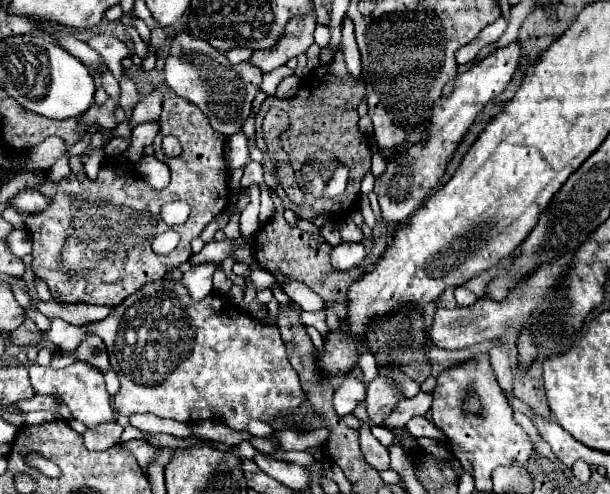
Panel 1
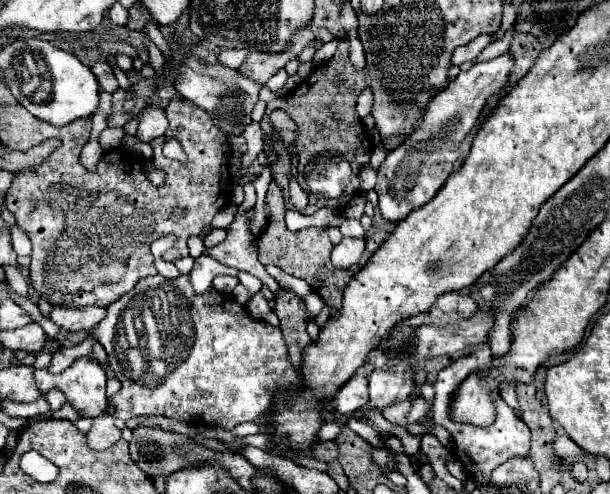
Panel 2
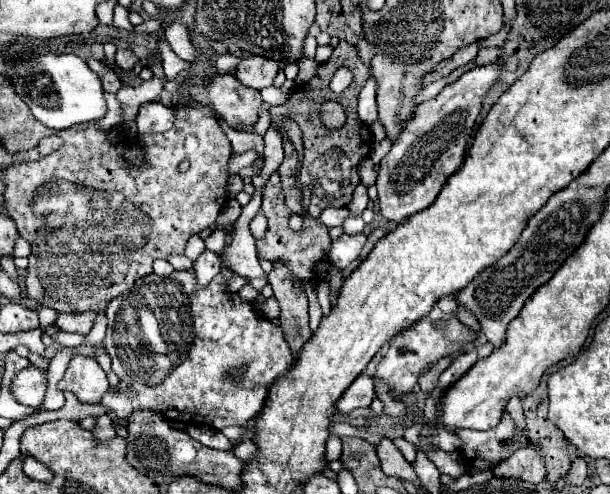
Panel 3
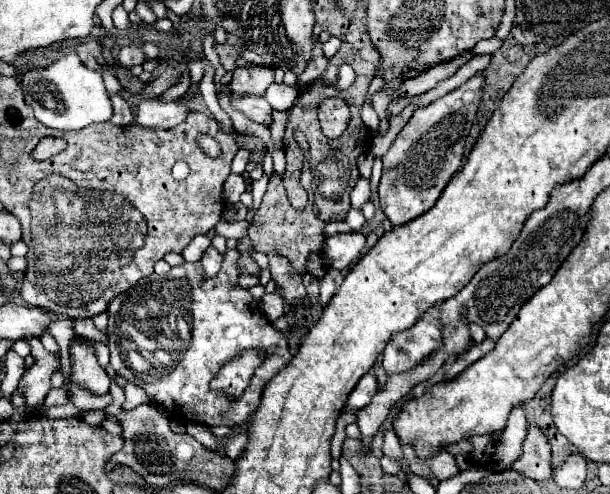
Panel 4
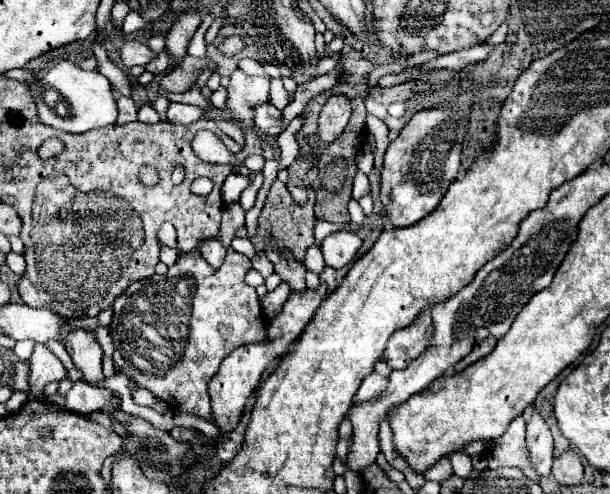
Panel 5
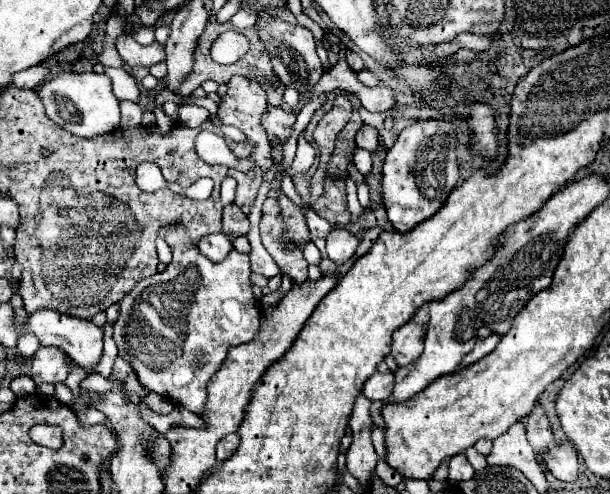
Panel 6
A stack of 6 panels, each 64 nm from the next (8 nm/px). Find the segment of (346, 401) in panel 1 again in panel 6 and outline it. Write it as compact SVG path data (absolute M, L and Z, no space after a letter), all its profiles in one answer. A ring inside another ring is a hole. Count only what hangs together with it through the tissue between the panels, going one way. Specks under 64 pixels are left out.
M374 372L364 384L362 392L370 400L388 400L388 396L392 394L392 384L394 384L392 372Z

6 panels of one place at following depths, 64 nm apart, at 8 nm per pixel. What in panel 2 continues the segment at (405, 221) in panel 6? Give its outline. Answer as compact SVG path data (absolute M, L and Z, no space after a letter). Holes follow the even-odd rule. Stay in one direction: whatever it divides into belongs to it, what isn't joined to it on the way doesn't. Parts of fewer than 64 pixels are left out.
M506 52L494 60L474 64L470 70L462 70L456 80L446 84L430 102L420 122L420 128L398 148L394 148L388 158L378 168L376 192L380 198L380 212L390 222L404 220L412 210L428 204L442 184L452 174L456 162L462 160L460 144L476 124L486 100L492 94L498 94L506 84L508 72L514 64L514 58Z

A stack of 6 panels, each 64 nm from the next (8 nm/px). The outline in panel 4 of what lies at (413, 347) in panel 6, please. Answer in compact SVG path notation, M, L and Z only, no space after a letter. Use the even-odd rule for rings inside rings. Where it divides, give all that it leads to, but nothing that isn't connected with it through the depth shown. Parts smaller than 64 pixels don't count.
M432 310L410 326L408 330L396 332L386 344L382 366L388 374L400 374L412 370L420 360L428 358L442 344L440 322Z

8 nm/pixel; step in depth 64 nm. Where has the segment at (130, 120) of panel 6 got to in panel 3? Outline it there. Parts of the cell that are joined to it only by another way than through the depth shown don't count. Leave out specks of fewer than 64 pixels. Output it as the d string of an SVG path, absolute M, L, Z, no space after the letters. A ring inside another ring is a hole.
M104 93L104 98L108 106L108 114L98 122L104 130L108 128L114 128L114 126L120 126L122 124L122 116L124 116L124 110L122 110L122 104L118 102L115 94Z

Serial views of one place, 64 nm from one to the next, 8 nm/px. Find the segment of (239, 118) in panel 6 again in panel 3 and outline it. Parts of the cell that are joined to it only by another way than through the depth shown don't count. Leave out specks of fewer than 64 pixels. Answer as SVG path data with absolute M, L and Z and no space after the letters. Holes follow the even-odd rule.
M248 56L238 64L234 76L240 80L240 84L262 90L274 82L276 72L278 72L278 62L262 56Z

